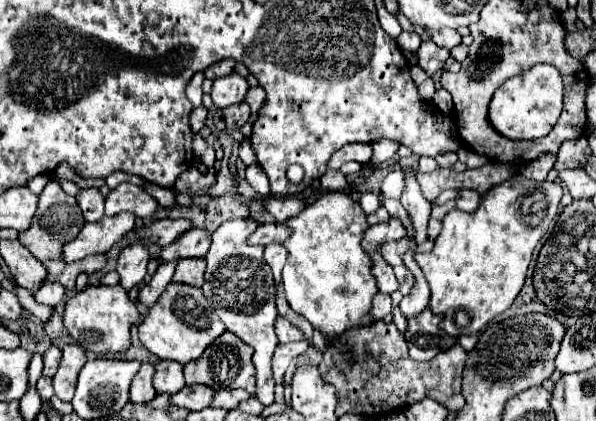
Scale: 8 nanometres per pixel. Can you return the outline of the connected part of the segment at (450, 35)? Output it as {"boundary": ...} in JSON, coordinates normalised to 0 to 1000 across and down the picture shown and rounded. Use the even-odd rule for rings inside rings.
{"boundary":[[[742,67],[738,76],[718,76],[718,81],[725,86],[725,100],[732,100],[735,109],[745,109],[752,119],[768,109],[772,95],[775,95],[775,86],[765,71],[758,71],[758,67]]]}

